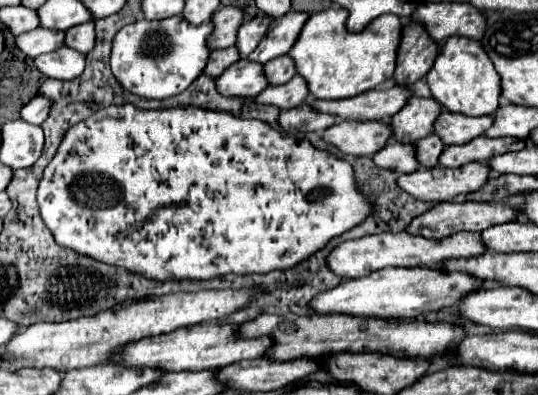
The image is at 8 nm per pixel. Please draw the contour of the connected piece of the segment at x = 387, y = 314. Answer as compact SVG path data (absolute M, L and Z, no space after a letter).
M383 268L369 276L345 280L339 286L317 294L309 308L315 314L351 314L363 318L415 318L425 310L441 310L457 304L467 290L479 288L483 282L467 274L445 274L429 268Z

